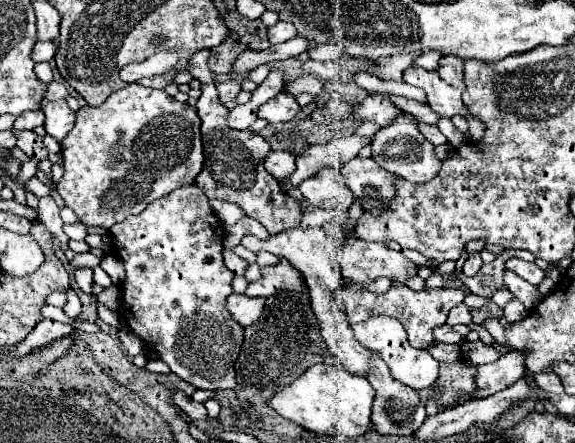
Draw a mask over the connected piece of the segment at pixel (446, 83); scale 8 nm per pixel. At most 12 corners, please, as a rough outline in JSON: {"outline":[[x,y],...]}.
{"outline":[[443,56],[435,72],[407,68],[403,82],[423,88],[439,116],[463,116],[467,140],[483,138],[483,122],[461,94],[463,60]]}

